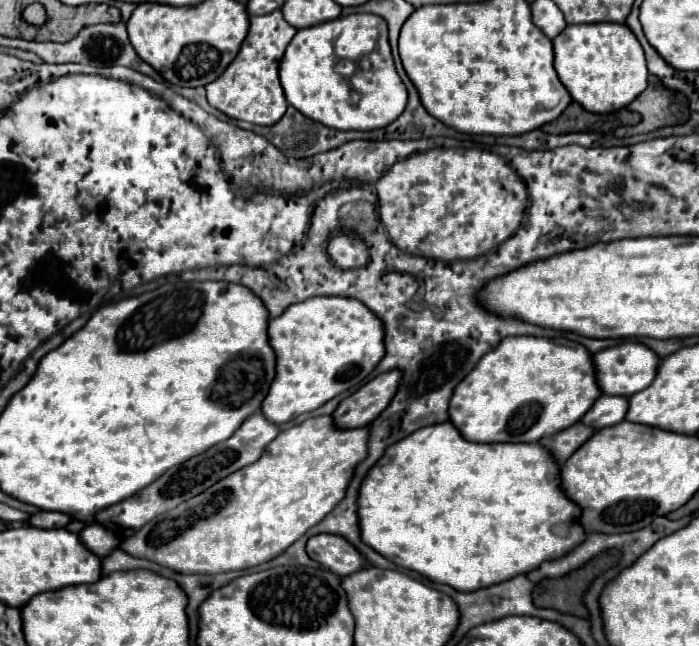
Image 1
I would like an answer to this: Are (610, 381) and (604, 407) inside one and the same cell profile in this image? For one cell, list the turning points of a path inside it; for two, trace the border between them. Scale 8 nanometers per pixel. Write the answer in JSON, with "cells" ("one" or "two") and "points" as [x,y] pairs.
{"cells":"two","points":[[601,392],[608,394],[609,396],[627,397],[628,399]]}

